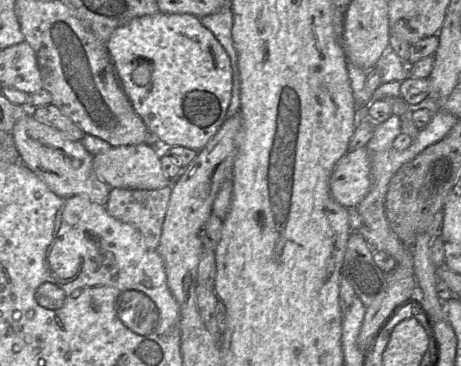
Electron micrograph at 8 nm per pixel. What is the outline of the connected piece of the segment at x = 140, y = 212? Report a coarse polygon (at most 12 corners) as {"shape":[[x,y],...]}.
{"shape":[[171,186],[111,188],[108,213],[159,246]]}

